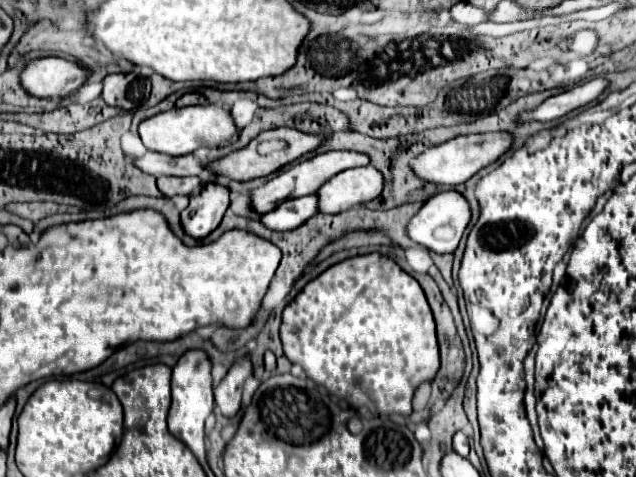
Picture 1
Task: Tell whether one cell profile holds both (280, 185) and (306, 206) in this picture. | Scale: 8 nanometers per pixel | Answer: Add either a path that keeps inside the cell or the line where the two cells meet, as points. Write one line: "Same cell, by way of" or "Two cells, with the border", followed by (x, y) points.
Two cells, with the border (260, 216), (273, 211), (273, 209), (276, 209), (281, 203), (289, 199), (316, 194)

